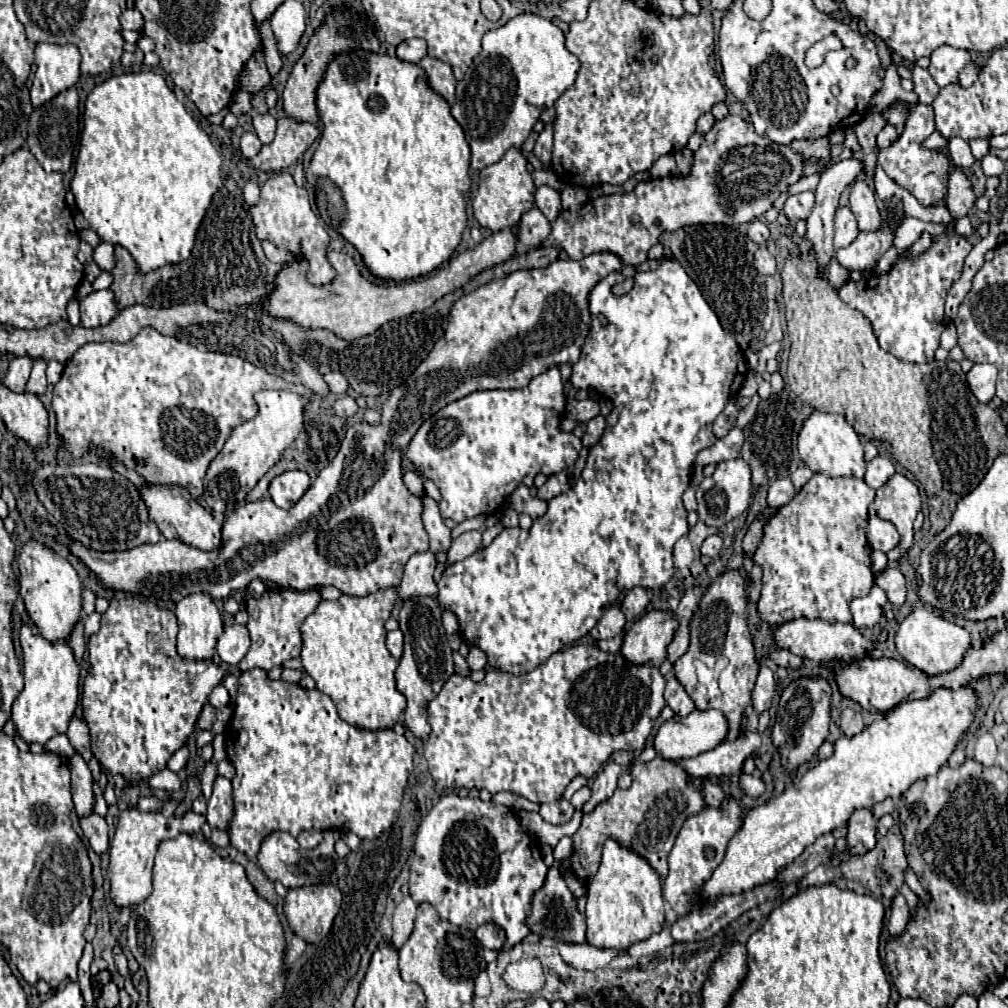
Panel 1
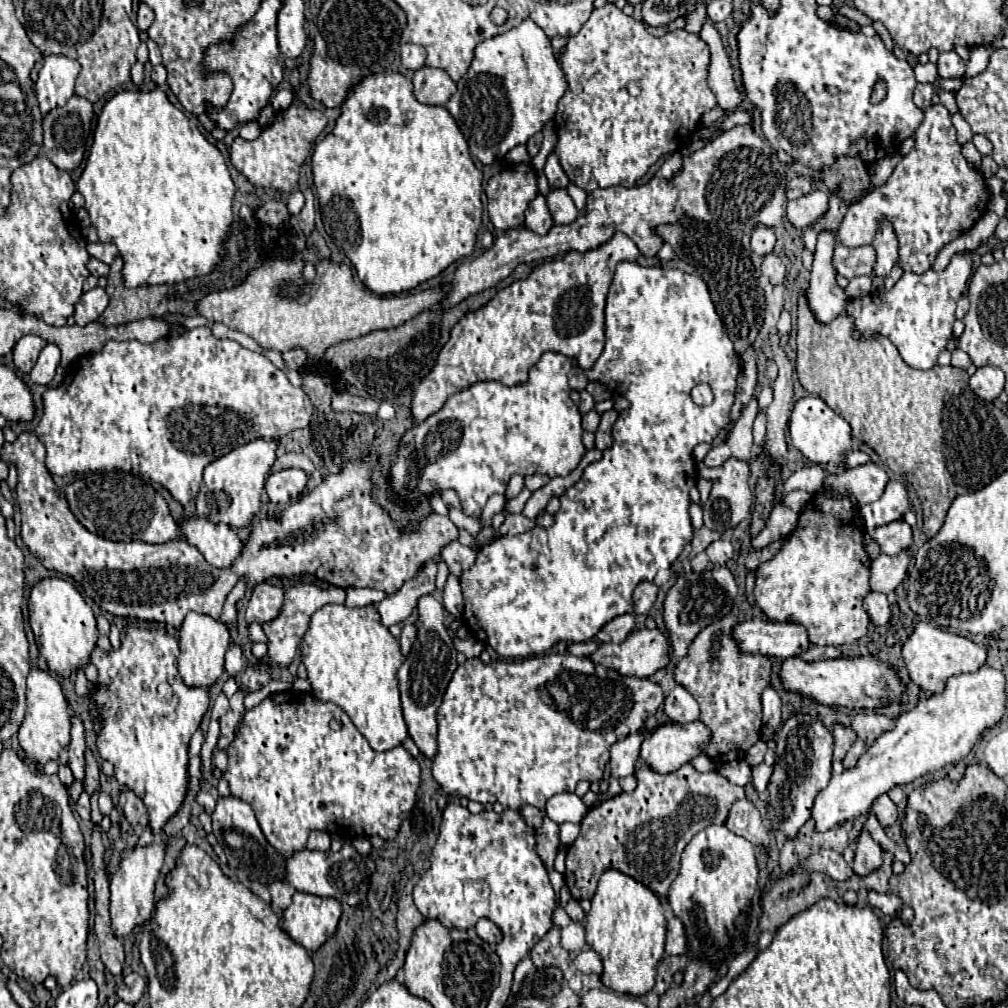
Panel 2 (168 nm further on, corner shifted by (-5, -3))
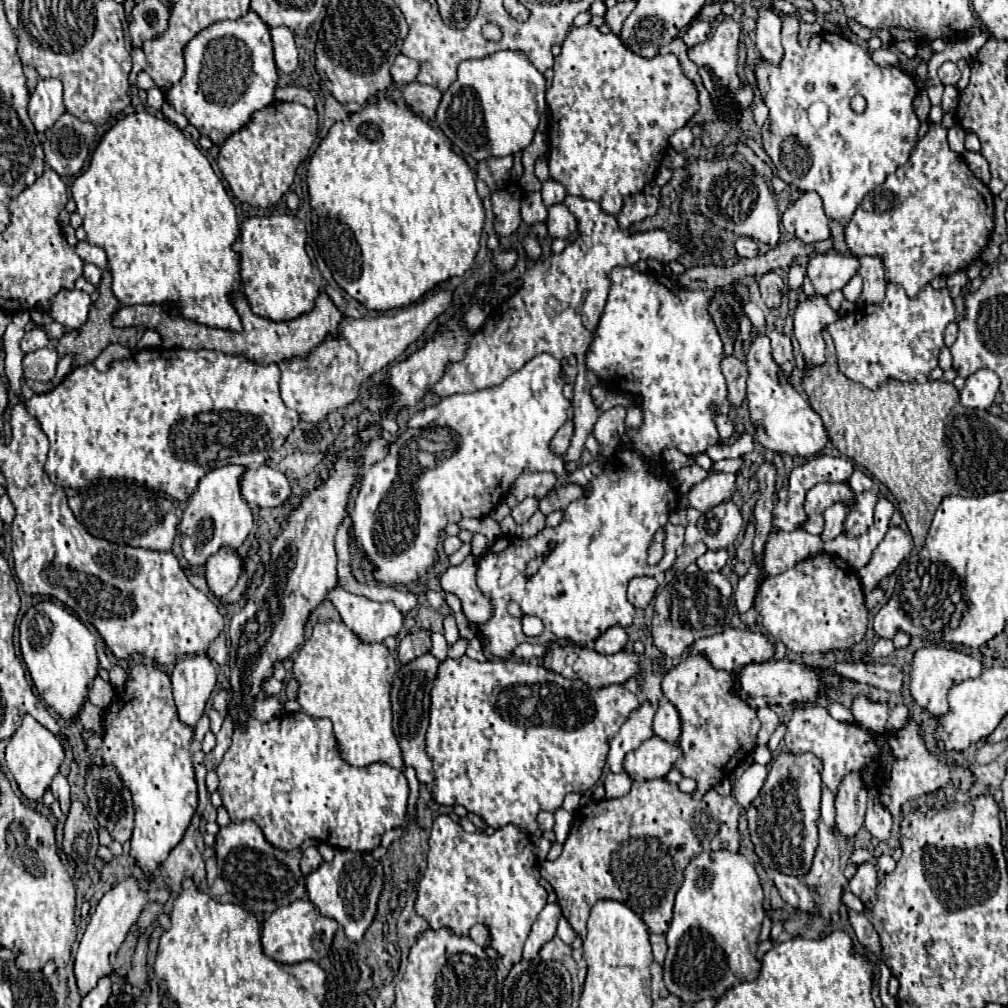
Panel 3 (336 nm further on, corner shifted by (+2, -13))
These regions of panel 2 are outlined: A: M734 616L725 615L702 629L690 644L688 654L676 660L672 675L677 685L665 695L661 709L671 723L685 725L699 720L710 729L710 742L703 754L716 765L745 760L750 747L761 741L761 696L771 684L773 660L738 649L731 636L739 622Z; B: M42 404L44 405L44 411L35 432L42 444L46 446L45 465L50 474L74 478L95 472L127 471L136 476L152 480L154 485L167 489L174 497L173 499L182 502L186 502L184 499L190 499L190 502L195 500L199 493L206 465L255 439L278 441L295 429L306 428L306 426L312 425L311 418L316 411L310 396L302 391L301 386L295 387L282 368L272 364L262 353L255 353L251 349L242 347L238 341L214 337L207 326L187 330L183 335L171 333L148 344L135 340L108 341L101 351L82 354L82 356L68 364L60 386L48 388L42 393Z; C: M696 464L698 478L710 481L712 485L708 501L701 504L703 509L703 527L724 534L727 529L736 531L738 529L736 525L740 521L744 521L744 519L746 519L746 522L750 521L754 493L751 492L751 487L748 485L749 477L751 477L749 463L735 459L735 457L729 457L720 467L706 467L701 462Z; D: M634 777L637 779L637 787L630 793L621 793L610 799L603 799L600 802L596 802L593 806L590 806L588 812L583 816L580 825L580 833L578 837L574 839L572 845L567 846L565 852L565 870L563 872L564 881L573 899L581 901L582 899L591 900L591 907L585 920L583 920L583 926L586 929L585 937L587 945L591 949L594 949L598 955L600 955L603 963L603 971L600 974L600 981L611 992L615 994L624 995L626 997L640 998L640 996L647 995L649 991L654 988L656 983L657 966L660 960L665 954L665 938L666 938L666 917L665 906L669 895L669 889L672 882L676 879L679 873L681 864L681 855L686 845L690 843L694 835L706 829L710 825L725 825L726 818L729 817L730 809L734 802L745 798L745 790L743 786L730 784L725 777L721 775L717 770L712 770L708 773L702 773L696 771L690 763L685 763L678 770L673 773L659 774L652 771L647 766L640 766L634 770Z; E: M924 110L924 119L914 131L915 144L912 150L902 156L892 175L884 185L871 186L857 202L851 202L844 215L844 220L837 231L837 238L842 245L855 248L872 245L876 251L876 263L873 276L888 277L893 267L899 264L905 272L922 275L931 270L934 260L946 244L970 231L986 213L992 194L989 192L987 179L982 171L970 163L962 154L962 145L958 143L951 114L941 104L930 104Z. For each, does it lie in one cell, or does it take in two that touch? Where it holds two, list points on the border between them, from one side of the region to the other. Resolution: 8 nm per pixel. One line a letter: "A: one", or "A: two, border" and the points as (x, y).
A: two, border (677, 685), (680, 684), (697, 702), (699, 719)
B: one
C: one
D: two, border (591, 899), (599, 877), (609, 868), (613, 868), (641, 882), (665, 905)
E: two, border (871, 244), (879, 225), (883, 221), (888, 222), (893, 228), (897, 241), (897, 263)

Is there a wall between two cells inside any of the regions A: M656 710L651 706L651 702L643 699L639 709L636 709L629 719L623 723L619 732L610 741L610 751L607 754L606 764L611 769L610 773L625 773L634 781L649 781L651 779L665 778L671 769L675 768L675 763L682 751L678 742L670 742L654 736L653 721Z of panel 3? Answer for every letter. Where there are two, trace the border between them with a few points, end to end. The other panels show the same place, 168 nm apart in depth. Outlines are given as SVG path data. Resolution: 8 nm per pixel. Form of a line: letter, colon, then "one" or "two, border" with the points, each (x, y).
A: two, border (653, 736), (643, 741), (624, 758), (622, 766), (625, 771)

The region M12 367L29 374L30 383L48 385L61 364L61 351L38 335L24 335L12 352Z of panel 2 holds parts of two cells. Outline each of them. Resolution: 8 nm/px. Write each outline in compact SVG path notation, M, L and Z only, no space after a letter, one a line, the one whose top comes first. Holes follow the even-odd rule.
M24 335L16 343L12 352L12 367L16 371L29 374L38 359L38 354L48 343L46 339L38 335Z
M47 343L29 373L30 383L48 385L61 364L61 351L54 343Z

